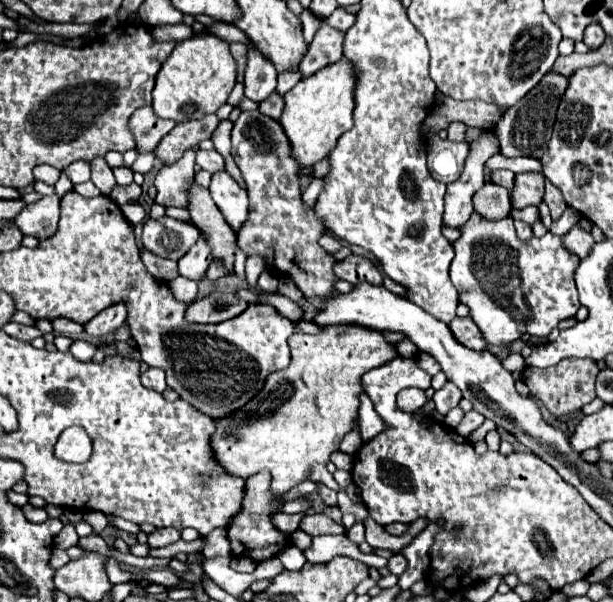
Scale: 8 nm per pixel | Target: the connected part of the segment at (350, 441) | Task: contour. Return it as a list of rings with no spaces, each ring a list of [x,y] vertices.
[[[359,419],[353,423],[353,429],[343,437],[343,441],[341,441],[341,451],[345,451],[345,453],[349,453],[349,455],[353,455],[353,453],[357,453],[357,449],[361,447],[361,443],[363,443],[363,439],[361,439],[361,431],[359,431]]]

